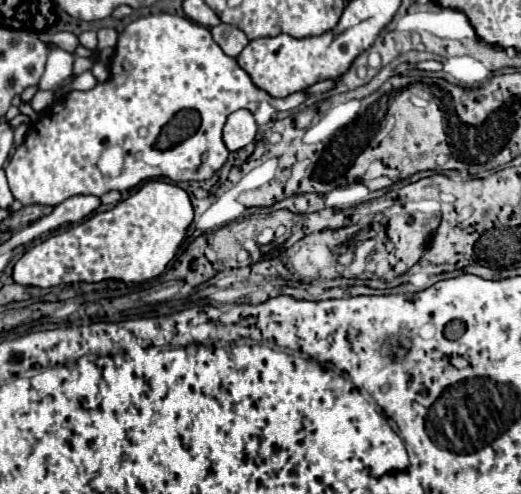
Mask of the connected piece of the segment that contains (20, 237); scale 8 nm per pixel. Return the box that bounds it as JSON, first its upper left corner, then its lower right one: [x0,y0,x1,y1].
[1,196,101,252]

